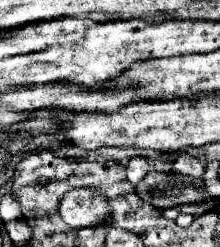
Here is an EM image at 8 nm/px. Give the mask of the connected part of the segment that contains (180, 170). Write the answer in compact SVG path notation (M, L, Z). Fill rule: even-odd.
M179 153L179 157L173 163L173 173L177 175L191 175L191 177L203 177L203 165L197 157L189 153Z

